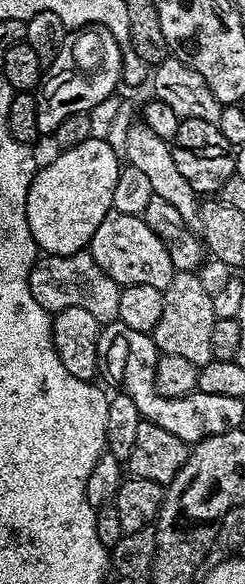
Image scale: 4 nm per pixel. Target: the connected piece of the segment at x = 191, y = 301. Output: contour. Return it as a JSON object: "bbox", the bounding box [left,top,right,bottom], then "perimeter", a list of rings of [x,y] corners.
{"bbox":[153,272,213,366],"perimeter":[[[177,272],[170,284],[163,289],[165,305],[161,308],[161,320],[153,332],[155,346],[160,355],[182,356],[194,366],[204,366],[213,361],[213,312],[212,291],[195,272]]]}

